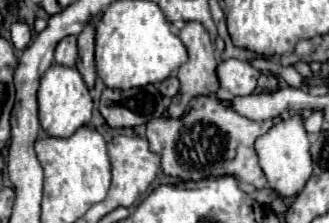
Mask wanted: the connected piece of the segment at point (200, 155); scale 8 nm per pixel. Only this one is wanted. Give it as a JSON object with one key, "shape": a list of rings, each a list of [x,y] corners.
{"shape":[[[196,96],[188,112],[180,118],[156,118],[146,124],[146,136],[150,148],[162,156],[162,170],[178,180],[202,180],[234,174],[240,182],[250,182],[256,188],[266,186],[264,170],[258,164],[254,150],[256,138],[266,134],[282,118],[248,120],[236,114],[218,96]]]}

